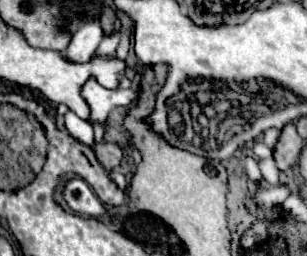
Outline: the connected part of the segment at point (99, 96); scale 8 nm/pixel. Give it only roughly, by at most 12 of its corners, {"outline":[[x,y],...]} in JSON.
{"outline":[[94,79],[82,87],[90,103],[92,119],[106,123],[112,107],[128,107],[136,91],[106,91]]}

